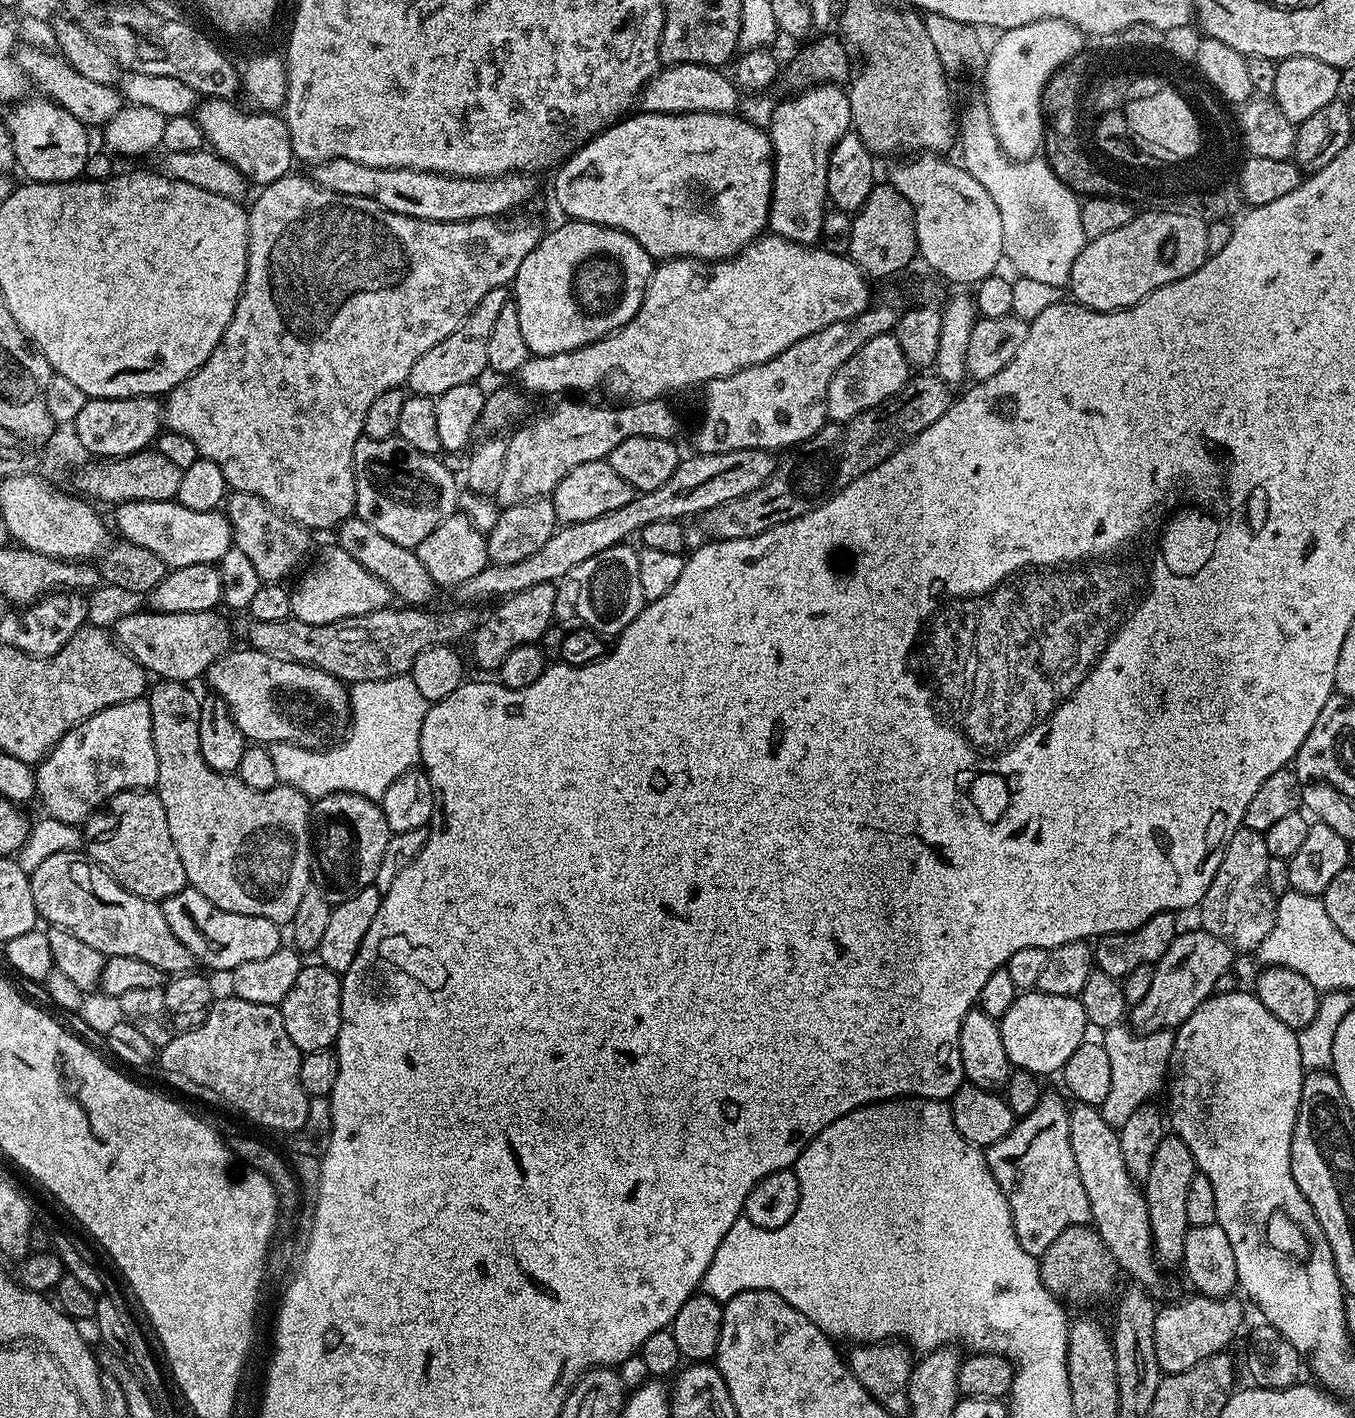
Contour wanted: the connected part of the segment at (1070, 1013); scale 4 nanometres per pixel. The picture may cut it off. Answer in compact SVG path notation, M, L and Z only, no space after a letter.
M1035 990L1021 991L998 1023L1002 1046L1006 1046L1006 1054L1013 1069L1037 1074L1059 1073L1070 1054L1074 1054L1074 1050L1085 1043L1087 1036L1084 1035L1090 1032L1086 1010L1082 1010L1082 1002L1077 997Z

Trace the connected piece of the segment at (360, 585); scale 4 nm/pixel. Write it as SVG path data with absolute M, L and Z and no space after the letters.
M331 546L304 573L299 573L300 581L291 585L292 616L302 622L325 624L338 622L342 618L354 618L358 614L370 614L382 610L393 603L391 589L370 570L363 568L346 550Z

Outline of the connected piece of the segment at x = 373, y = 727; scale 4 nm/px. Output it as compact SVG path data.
M411 675L351 685L350 723L346 728L348 741L319 748L303 748L297 744L271 745L268 753L274 758L278 781L289 784L312 802L335 792L358 794L379 802L394 778L417 767L420 731L429 707L430 702L422 698Z

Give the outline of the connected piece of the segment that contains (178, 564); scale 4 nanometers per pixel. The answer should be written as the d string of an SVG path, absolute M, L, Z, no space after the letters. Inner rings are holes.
M127 500L125 504L115 505L116 512L116 528L121 532L123 539L129 544L137 544L138 546L146 546L146 550L154 550L154 554L158 554L158 558L162 558L164 563L172 568L181 568L182 566L194 566L195 564L216 564L220 561L228 549L233 547L233 538L231 530L231 522L223 511L203 512L202 510L186 510L186 506L177 504L175 500L163 500L162 502L142 502L141 500Z

